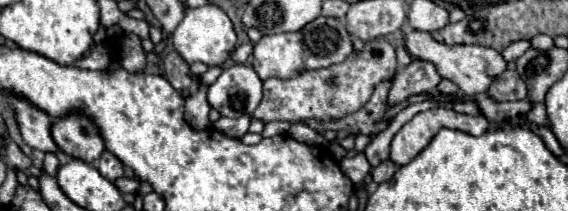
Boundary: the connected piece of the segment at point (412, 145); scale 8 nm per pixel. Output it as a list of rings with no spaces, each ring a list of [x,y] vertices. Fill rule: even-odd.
[[[442,106],[418,112],[394,136],[390,148],[390,160],[398,166],[412,162],[428,146],[428,142],[436,136],[440,128],[452,128],[452,130],[468,132],[472,136],[480,136],[486,130],[490,130],[490,122],[482,114],[478,116],[458,114]]]

